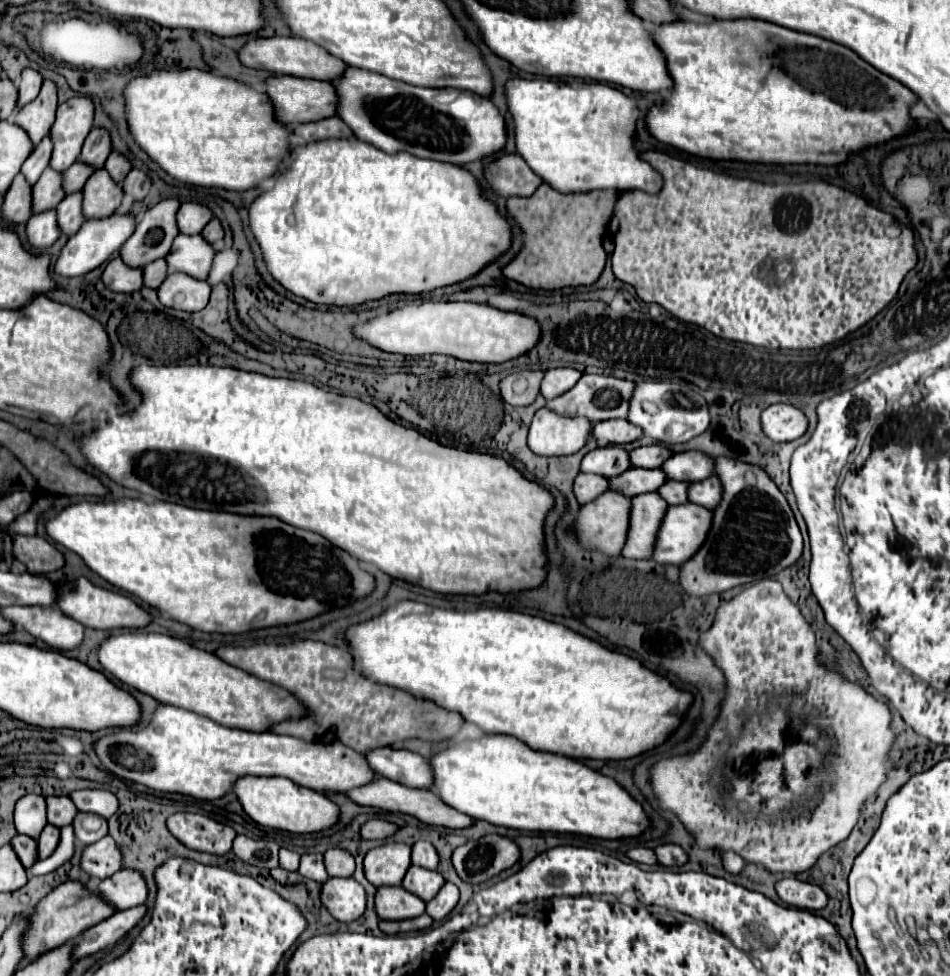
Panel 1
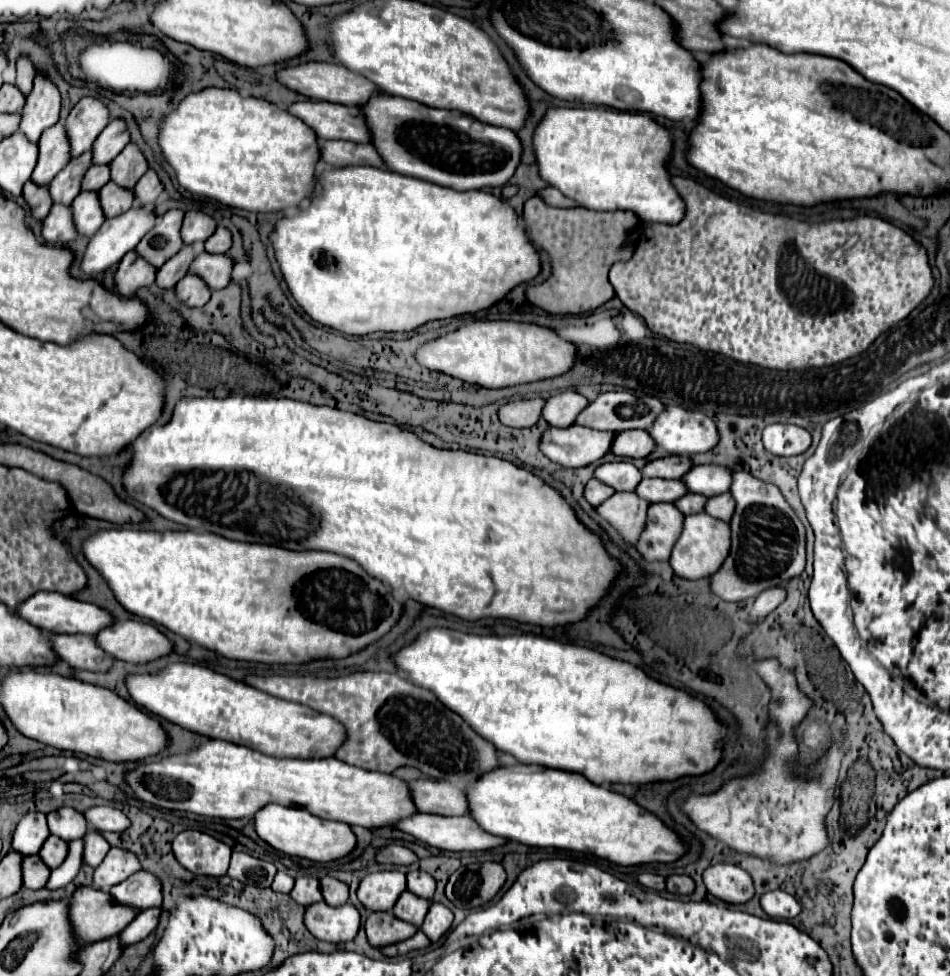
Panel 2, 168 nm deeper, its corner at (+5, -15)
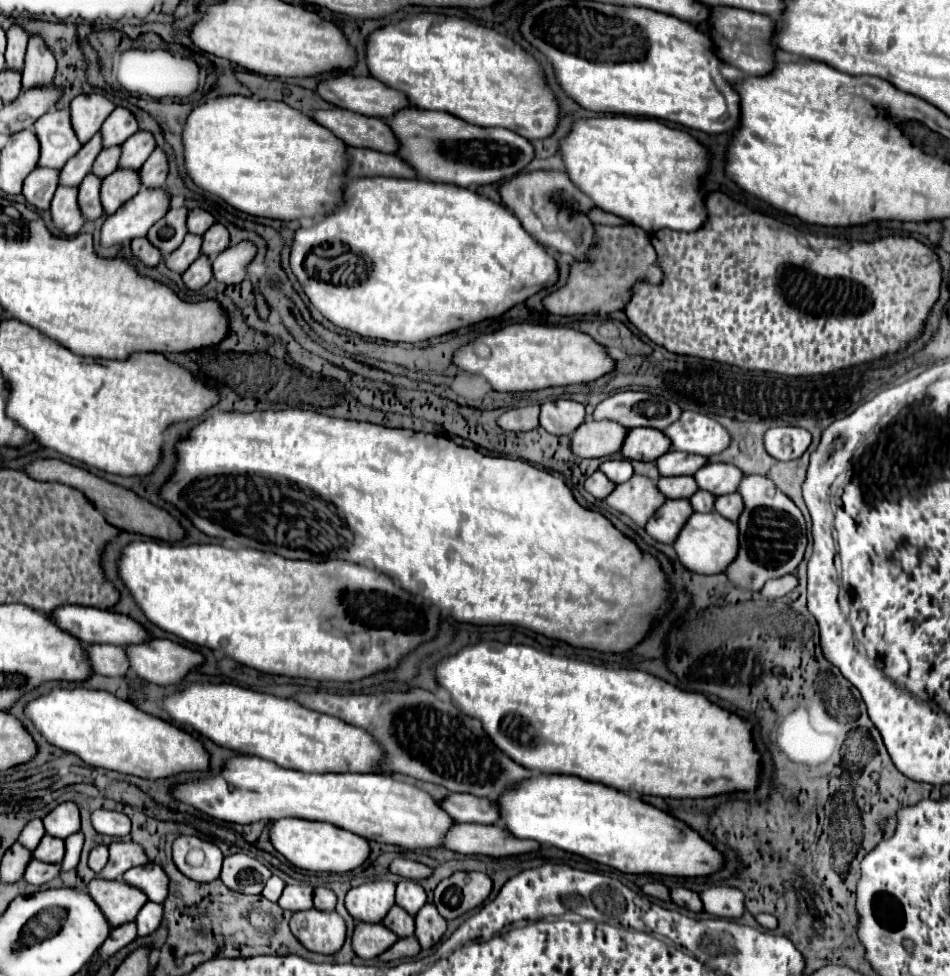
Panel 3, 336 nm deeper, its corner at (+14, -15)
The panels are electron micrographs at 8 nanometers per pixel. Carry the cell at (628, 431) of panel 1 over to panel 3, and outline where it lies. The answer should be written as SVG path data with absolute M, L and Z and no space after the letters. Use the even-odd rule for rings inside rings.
M632 428L624 440L622 456L628 460L654 462L670 450L668 436L656 428Z

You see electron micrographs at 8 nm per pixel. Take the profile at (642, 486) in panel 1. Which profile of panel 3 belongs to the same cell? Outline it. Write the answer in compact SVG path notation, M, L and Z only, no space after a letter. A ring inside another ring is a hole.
M676 476L676 478L660 478L658 488L666 498L690 498L696 490L698 484L694 476Z

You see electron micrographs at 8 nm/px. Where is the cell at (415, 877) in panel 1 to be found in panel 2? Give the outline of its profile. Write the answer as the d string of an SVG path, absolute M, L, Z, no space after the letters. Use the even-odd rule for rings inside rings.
M405 890L405 892L399 896L399 900L395 902L395 906L393 906L391 912L393 912L397 918L401 918L401 920L405 920L405 922L411 922L411 924L415 924L415 926L419 928L419 926L423 924L423 920L425 920L425 914L427 914L429 906L431 906L431 900L425 900L425 898L421 898L421 896L411 894L409 890Z

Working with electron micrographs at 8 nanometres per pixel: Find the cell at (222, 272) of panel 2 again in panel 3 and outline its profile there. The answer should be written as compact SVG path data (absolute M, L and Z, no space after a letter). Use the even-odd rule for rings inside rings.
M242 240L240 244L226 248L212 260L214 278L224 284L240 284L248 276L246 268L254 260L256 252L258 252L256 244L248 240Z

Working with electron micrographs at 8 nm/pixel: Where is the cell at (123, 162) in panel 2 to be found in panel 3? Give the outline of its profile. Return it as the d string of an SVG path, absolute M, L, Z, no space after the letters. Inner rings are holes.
M138 130L132 134L124 144L122 144L122 158L120 158L120 168L136 168L140 170L142 164L148 160L152 150L156 148L156 140L152 132L148 130Z

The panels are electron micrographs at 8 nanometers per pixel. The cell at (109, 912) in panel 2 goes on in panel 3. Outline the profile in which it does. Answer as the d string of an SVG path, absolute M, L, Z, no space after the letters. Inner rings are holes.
M94 878L88 884L88 894L102 908L112 928L132 922L138 916L138 910L148 902L138 888L132 888L122 880Z

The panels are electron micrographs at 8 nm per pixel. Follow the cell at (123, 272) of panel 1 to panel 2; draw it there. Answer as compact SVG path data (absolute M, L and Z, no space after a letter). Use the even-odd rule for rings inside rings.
M133 250L129 254L125 254L125 258L121 260L117 272L115 272L115 286L117 286L117 294L123 298L131 298L135 296L135 292L139 288L147 288L155 282L155 268L151 264L147 264L145 260L141 260Z

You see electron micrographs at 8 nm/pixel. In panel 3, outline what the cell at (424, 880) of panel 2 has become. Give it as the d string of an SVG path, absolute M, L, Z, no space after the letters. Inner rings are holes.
M402 880L396 886L396 904L410 912L410 916L416 916L416 912L426 904L426 892L418 882Z

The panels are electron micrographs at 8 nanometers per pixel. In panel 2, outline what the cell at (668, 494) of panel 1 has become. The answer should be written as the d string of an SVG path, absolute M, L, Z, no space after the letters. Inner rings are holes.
M687 492L685 496L681 496L677 502L673 502L685 516L687 514L695 514L695 512L703 512L703 506L705 506L707 498L701 496L701 494L693 494L693 492Z

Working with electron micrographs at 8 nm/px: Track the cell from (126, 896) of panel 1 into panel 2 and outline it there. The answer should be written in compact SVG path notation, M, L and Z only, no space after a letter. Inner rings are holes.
M139 870L135 876L129 876L121 884L113 886L113 900L135 910L147 910L161 906L161 882L157 876Z

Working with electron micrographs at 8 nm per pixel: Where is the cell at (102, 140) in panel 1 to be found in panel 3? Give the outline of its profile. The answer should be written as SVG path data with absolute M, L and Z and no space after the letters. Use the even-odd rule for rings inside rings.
M118 106L102 124L102 136L104 136L104 148L116 146L116 144L124 144L124 140L128 140L128 136L132 136L134 132L138 132L138 122L136 116L128 110Z

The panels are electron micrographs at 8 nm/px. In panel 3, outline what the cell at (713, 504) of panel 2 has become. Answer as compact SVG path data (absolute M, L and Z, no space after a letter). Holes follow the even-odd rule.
M726 494L726 496L720 496L716 498L716 512L722 514L724 518L736 522L740 518L740 512L742 512L742 500L740 500L740 494Z

